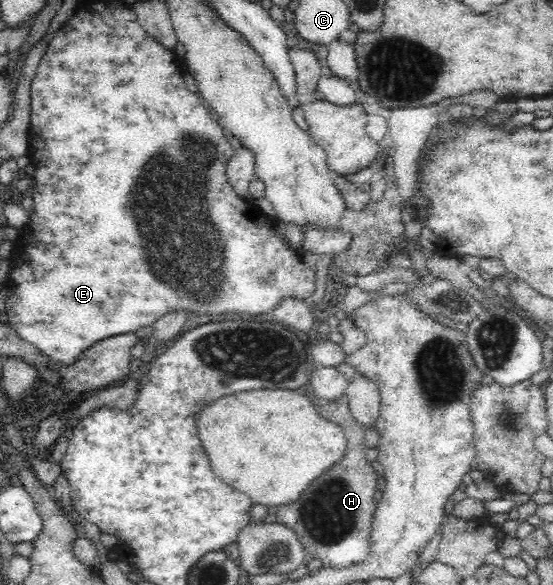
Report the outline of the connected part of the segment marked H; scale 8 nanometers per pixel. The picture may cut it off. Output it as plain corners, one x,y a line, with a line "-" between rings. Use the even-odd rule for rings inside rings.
346,392
343,393
343,395
331,399
329,402
322,403
321,407
318,409
320,412
320,415
323,415
323,418
334,422
336,425
338,424
339,427
341,427
341,430
344,431
345,437
346,437
346,452
344,453
344,456
336,463
331,465
329,469
323,474
319,476
319,479
316,479
305,489
303,492
303,495
295,501
295,503
292,504
285,504
283,507
279,507
279,509
273,509
272,511
277,511
277,517
276,522
280,523
281,525
287,526
289,529
292,529
296,536
298,537
298,540
301,542
301,545
303,546
303,551
305,552
305,555
310,555
312,559
317,559
322,563
323,568
335,568
335,569
343,569
347,568
349,566
355,565
357,562
363,561
368,556
369,551
369,545
371,543
370,541
370,533
372,530
372,523
374,520
375,515
375,501
373,501
373,495
375,495
375,492
380,489
380,486
378,484
379,479
375,474
375,470
373,470
373,464
367,461
365,458
365,452
367,450
367,447
365,446
365,435
364,435
364,428
352,417
352,413
350,412
349,407
349,400
348,395

